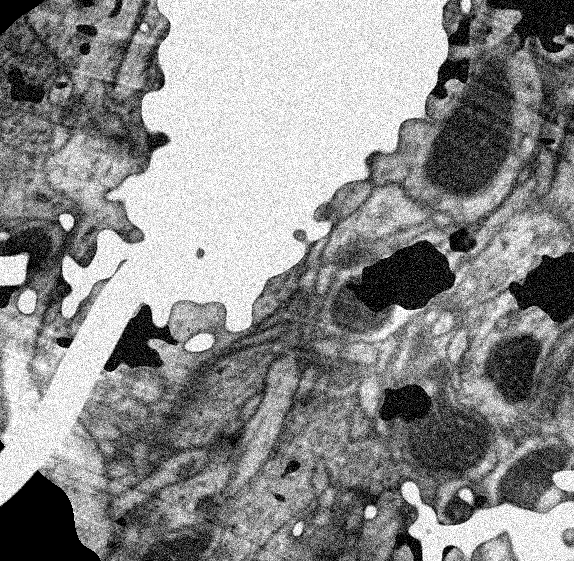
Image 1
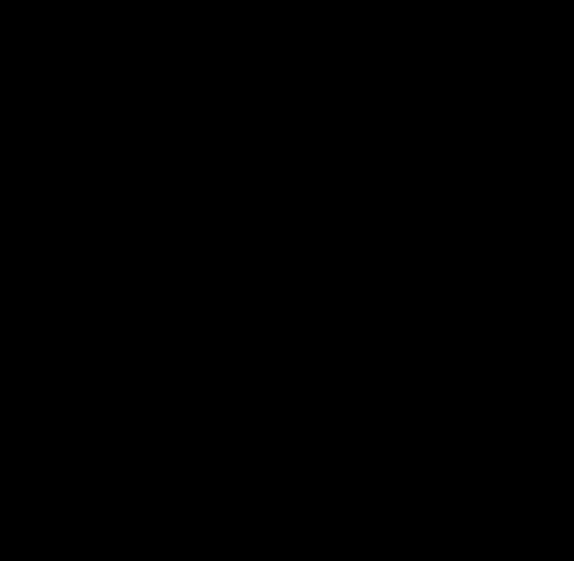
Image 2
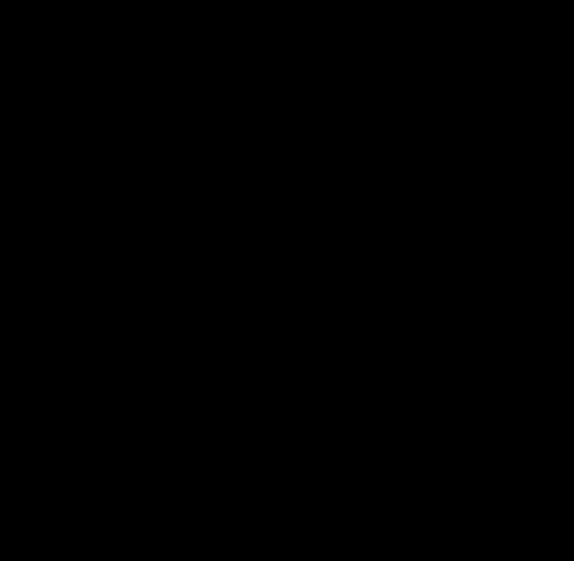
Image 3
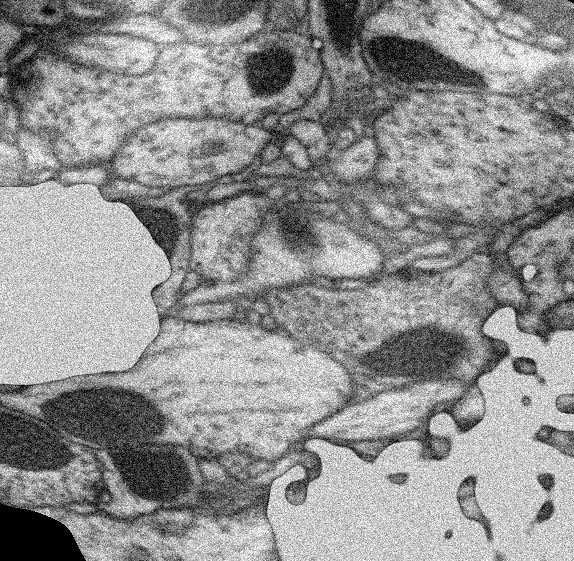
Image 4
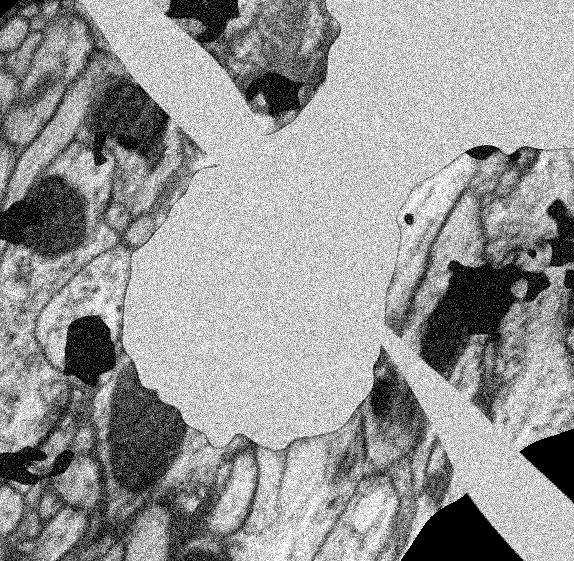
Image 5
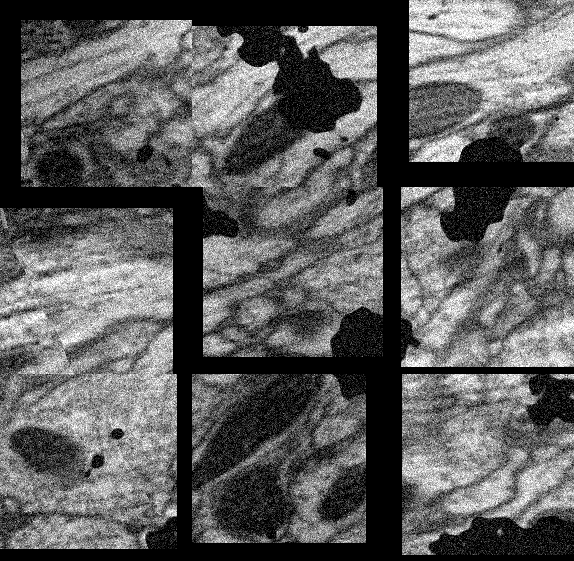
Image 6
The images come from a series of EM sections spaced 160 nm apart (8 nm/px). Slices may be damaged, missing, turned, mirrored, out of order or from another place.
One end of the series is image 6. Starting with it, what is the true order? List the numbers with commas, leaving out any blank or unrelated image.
6, 1, 5, 4

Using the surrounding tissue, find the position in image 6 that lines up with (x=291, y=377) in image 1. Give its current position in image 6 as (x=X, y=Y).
(x=157, y=370)

